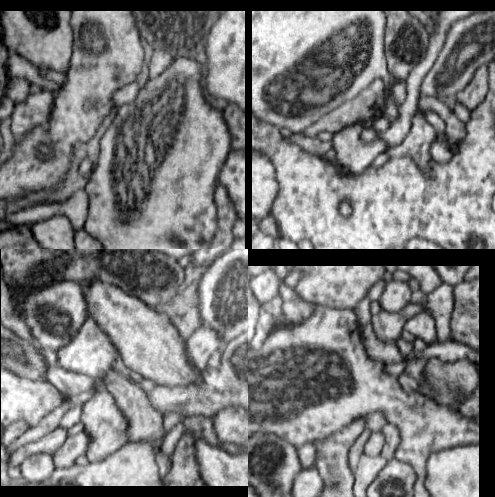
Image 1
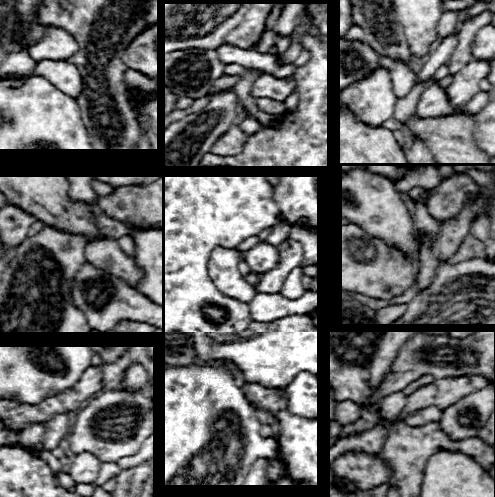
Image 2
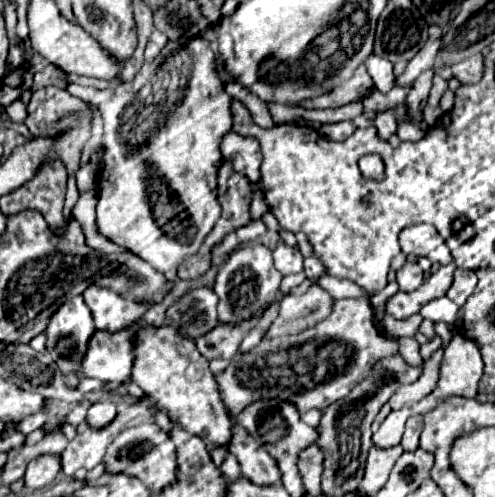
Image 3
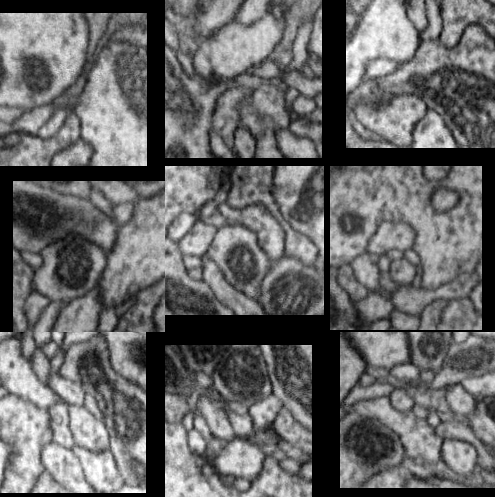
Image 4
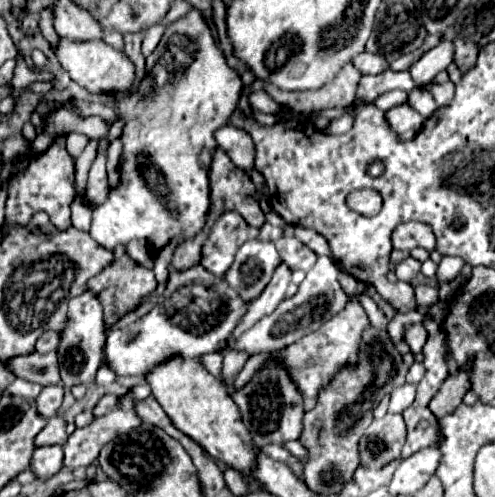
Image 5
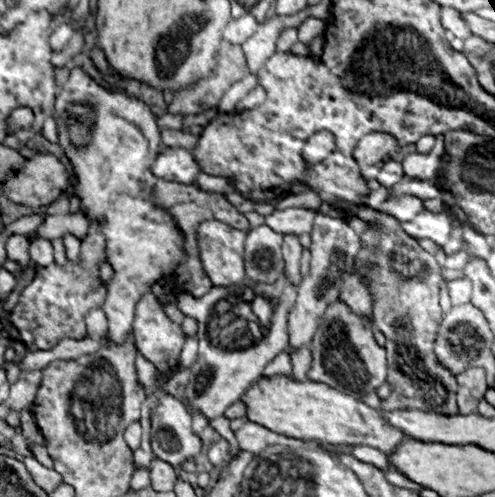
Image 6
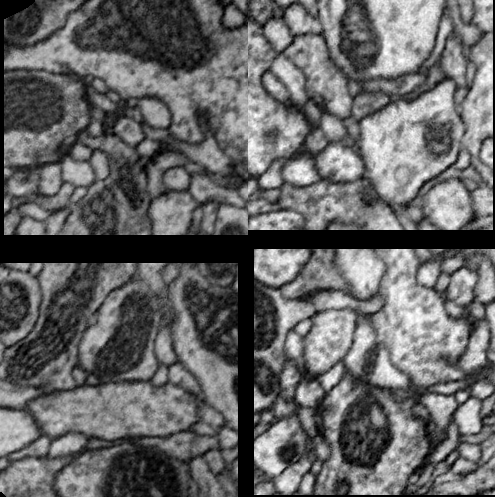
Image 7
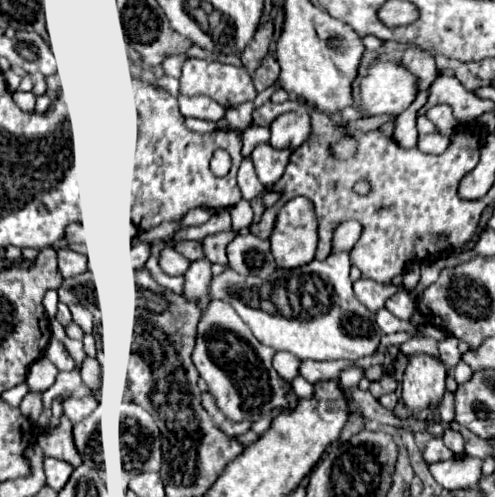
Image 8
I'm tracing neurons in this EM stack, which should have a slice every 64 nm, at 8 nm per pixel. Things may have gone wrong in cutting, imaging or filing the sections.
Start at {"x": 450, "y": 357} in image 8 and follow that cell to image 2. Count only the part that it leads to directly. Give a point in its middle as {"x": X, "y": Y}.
{"x": 447, "y": 23}

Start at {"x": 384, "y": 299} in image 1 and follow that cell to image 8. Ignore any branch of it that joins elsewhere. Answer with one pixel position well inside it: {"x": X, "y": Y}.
{"x": 71, "y": 264}

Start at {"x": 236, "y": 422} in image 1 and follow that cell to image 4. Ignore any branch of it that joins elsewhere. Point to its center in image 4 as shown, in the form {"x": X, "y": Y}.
{"x": 80, "y": 318}

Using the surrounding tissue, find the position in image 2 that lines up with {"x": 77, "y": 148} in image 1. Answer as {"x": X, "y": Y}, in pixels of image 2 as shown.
{"x": 481, "y": 238}

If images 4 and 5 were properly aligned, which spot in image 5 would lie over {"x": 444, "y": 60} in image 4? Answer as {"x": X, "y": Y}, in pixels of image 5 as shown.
{"x": 65, "y": 244}

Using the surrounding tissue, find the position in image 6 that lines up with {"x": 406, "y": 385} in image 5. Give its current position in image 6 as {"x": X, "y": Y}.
{"x": 455, "y": 274}

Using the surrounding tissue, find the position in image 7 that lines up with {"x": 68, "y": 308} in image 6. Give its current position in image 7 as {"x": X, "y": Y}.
{"x": 414, "y": 343}

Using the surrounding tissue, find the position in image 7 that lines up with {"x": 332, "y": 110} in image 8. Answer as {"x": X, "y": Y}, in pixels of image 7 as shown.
{"x": 390, "y": 182}

